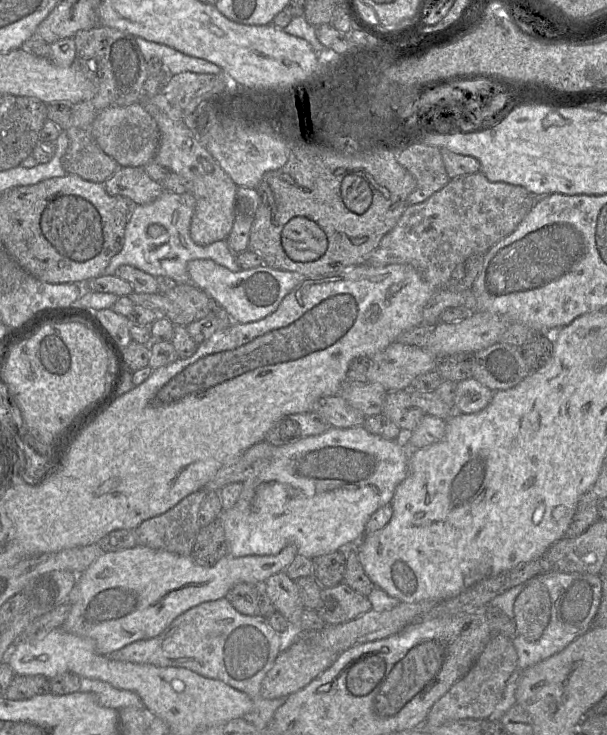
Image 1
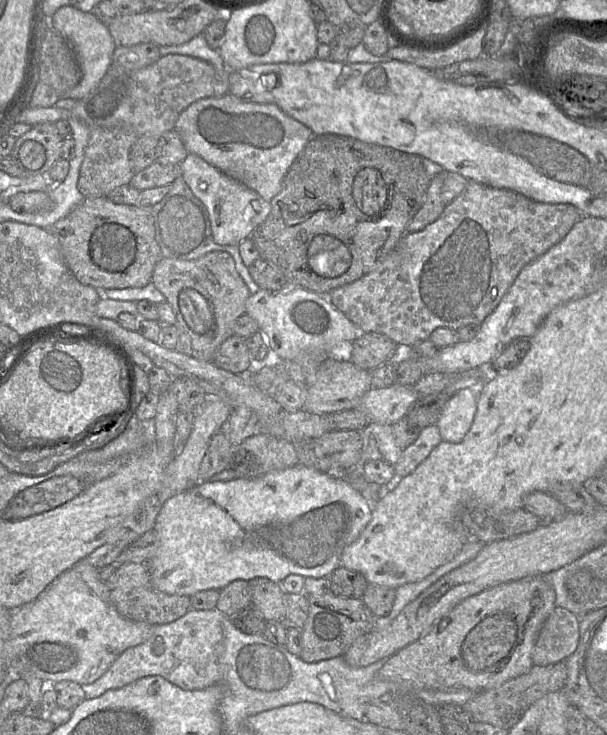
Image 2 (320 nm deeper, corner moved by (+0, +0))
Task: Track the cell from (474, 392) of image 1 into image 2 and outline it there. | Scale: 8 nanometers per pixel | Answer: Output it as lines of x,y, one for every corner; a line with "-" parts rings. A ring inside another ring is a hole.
462,389
452,395
437,422
443,441
459,443
469,431
477,410
477,389

